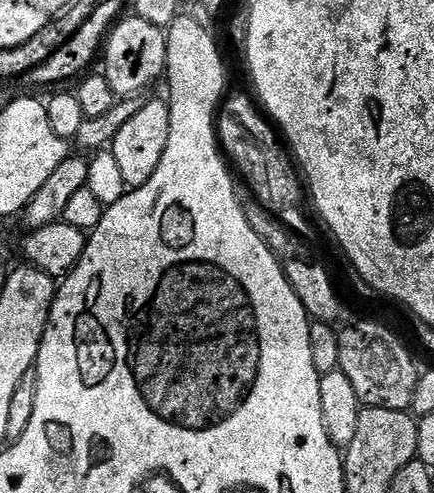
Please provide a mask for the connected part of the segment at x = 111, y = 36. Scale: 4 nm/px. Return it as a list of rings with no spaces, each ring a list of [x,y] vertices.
[[[136,17],[122,18],[111,28],[105,40],[105,55],[106,51],[105,74],[116,96],[138,96],[138,91],[146,83],[155,83],[168,74],[167,33],[160,24]]]

